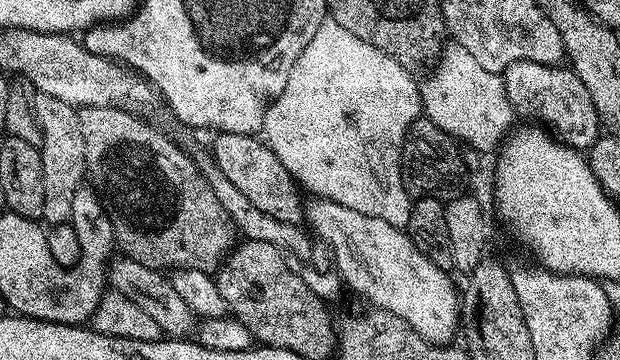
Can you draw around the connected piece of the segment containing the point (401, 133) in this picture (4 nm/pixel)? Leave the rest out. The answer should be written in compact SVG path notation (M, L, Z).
M326 18L315 32L315 36L299 54L291 74L287 78L287 86L278 94L276 100L269 105L265 112L263 125L263 140L285 164L290 175L296 178L302 185L310 184L314 193L320 194L326 200L334 200L351 210L359 210L359 214L372 214L375 218L383 218L387 222L398 226L409 224L411 211L411 193L403 186L401 181L401 143L405 140L407 122L412 122L422 115L423 105L421 102L421 89L418 81L412 80L410 71L405 69L393 57L382 53L376 43L370 42L366 37L344 28L337 20Z

